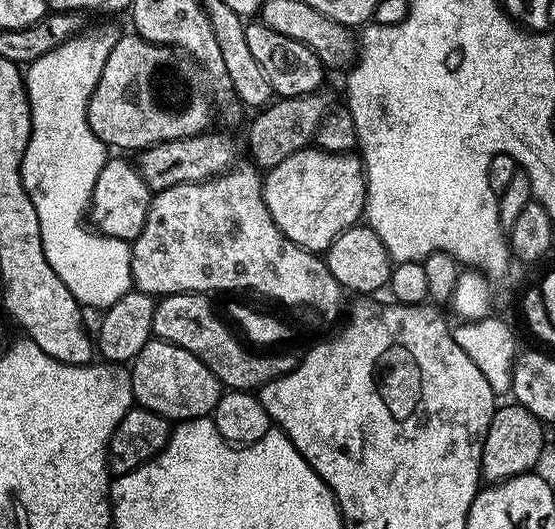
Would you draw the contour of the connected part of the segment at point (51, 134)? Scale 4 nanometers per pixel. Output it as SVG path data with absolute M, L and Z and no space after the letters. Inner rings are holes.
M88 29L67 39L55 47L55 51L47 51L47 55L35 59L24 70L33 130L21 160L21 186L27 191L31 203L35 203L35 215L39 215L39 235L43 239L43 255L47 263L51 263L51 271L63 279L67 291L71 291L82 307L89 308L90 305L93 309L104 311L123 300L134 288L131 271L133 250L130 242L106 237L86 224L95 179L99 179L99 171L103 171L107 160L107 146L97 138L95 131L91 131L87 111L91 95L99 83L99 75L103 75L103 63L107 63L107 55L111 55L111 47L115 47L119 36L118 30Z

